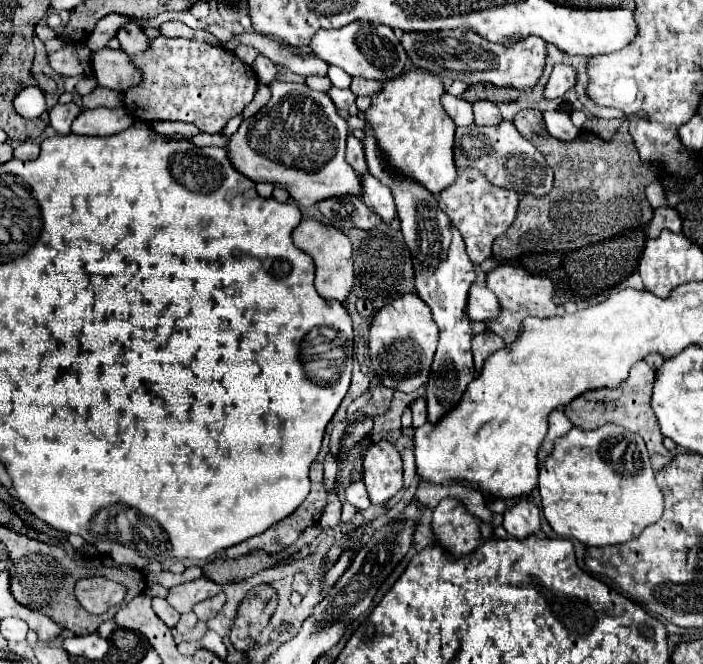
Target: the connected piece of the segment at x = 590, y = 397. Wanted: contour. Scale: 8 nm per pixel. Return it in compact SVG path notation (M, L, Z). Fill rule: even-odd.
M638 362L632 368L628 380L620 384L620 388L584 392L580 398L572 400L564 408L564 412L566 412L566 416L570 418L570 422L574 426L584 428L584 430L592 430L592 428L598 428L598 426L602 426L606 422L614 422L618 426L624 426L630 432L640 434L644 438L644 442L646 442L646 448L648 448L650 456L652 456L652 468L658 472L666 464L670 464L672 454L662 446L662 434L660 434L660 428L656 426L656 416L652 414L652 408L648 408L652 382L654 382L654 370L646 362Z

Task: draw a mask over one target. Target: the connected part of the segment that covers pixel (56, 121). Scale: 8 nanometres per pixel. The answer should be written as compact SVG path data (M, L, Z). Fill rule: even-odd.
M70 102L70 104L56 104L48 114L50 114L50 126L58 134L70 134L70 124L80 114L80 108L74 102Z

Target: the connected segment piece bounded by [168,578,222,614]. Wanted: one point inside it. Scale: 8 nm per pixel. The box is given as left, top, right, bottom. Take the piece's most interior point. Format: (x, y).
(183, 598)

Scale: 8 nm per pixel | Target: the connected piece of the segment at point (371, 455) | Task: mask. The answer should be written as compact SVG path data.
M388 440L366 450L362 480L372 504L386 504L402 488L402 458Z

